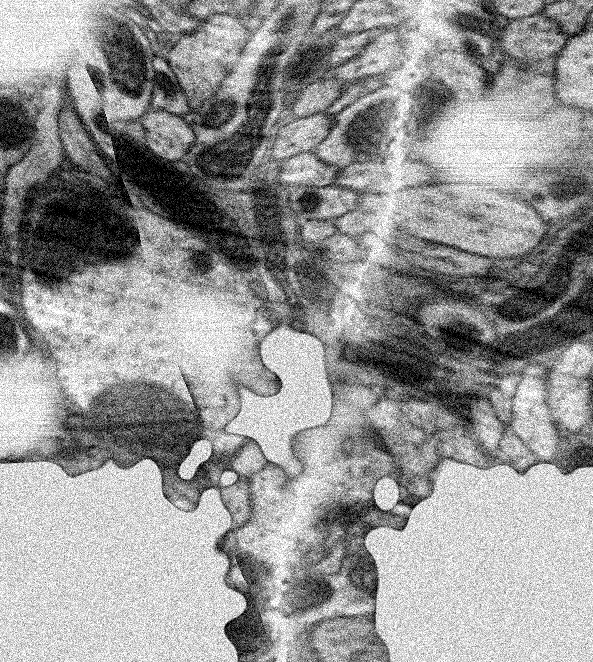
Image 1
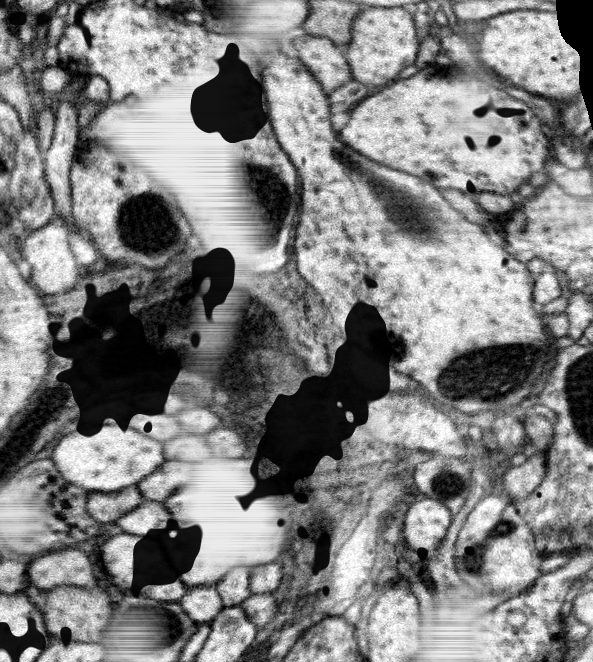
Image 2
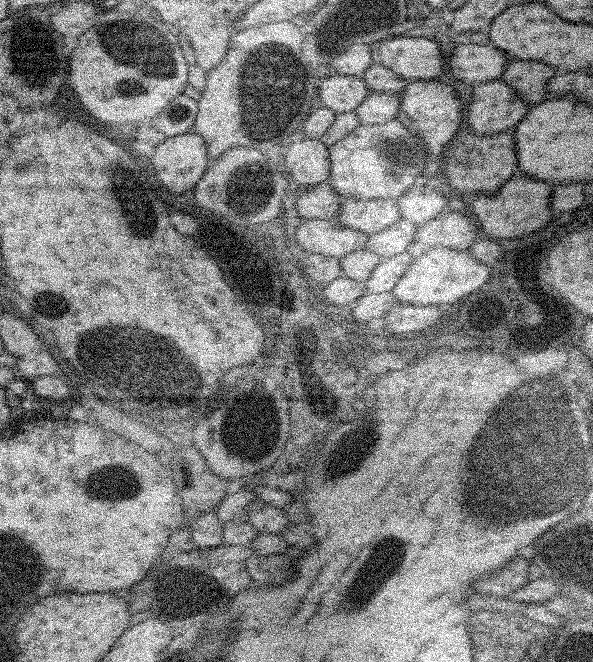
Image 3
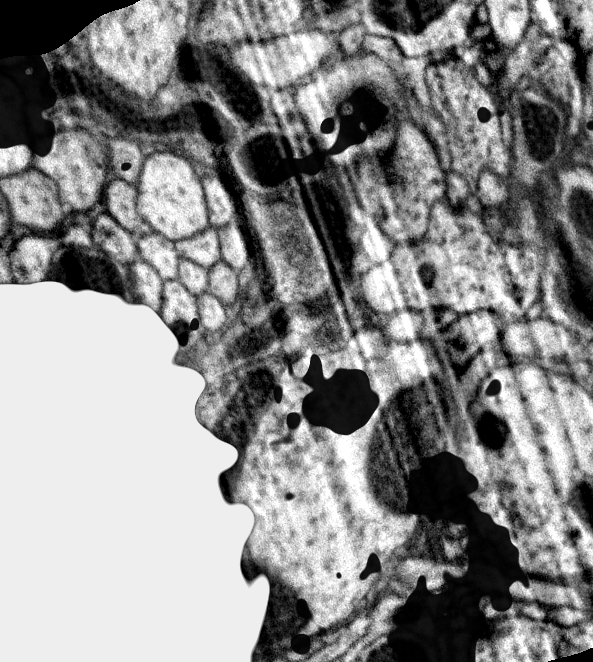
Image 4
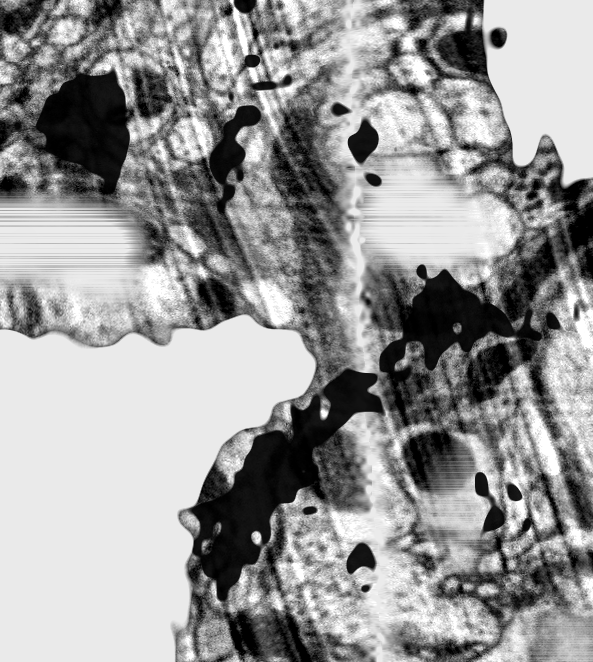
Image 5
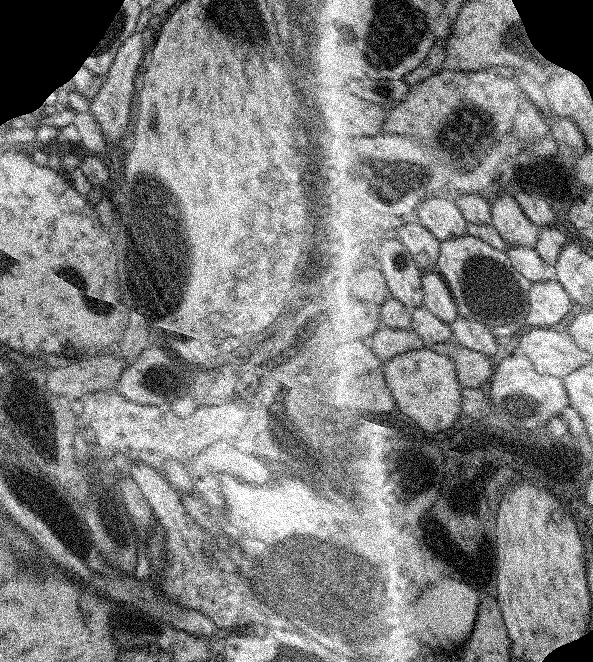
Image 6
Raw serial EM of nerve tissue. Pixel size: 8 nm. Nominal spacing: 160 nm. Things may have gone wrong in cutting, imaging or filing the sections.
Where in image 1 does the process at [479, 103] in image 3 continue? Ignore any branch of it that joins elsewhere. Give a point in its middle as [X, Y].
[536, 38]

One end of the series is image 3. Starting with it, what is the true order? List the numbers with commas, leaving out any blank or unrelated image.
3, 6, 4, 1, 5, 2

